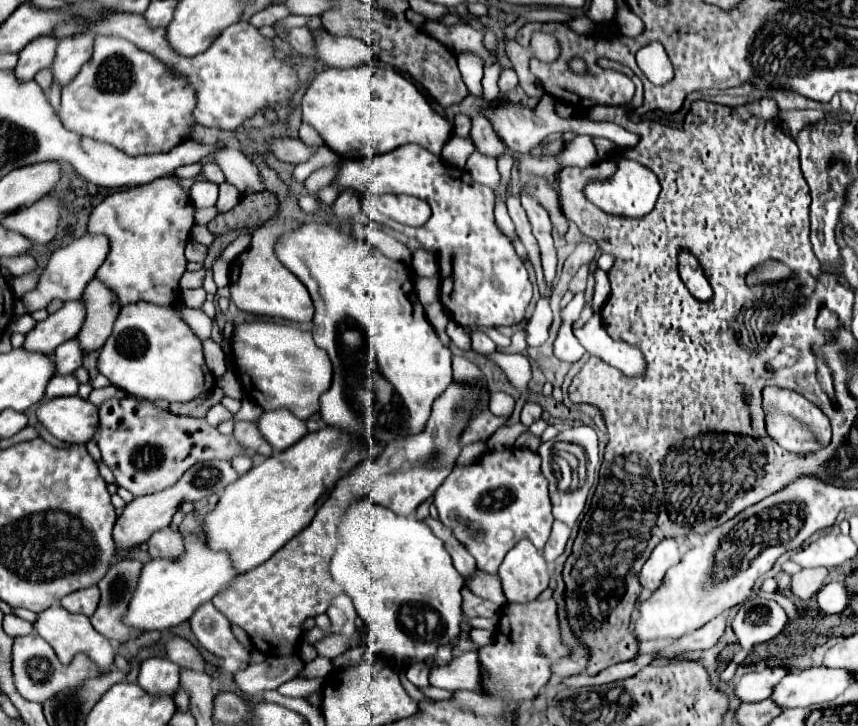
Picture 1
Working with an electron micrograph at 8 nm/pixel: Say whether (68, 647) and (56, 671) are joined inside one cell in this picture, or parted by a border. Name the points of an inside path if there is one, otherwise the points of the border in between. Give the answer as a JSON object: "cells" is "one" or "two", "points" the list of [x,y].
{"cells":"two","points":[[33,633],[46,640],[58,655],[60,662],[63,662],[65,665],[72,662],[76,654],[84,653],[98,665],[102,672]]}

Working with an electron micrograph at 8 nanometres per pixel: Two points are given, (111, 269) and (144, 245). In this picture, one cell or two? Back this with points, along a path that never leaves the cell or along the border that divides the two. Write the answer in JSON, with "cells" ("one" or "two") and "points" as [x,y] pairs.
{"cells":"one","points":[[129,259]]}

